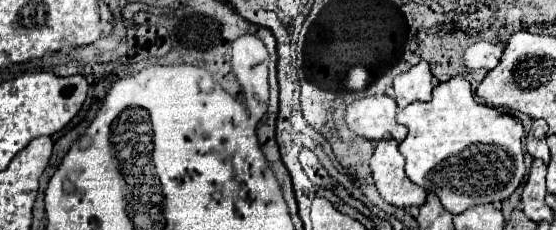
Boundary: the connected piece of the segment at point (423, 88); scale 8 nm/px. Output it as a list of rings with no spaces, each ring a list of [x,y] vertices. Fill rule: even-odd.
[[[425,61],[411,67],[407,73],[401,73],[393,81],[395,101],[399,107],[407,107],[413,101],[429,101],[433,91],[433,75]]]

